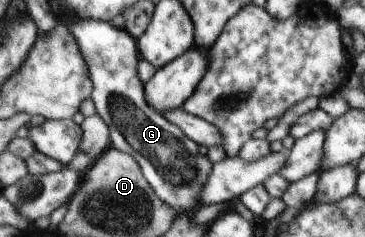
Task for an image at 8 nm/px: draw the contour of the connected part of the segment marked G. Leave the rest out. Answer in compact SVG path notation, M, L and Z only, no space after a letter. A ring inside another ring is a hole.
M59 16L59 21L63 22L75 36L85 63L88 65L92 81L90 97L95 104L96 112L109 127L111 145L132 155L133 159L137 160L145 179L167 205L174 207L177 211L195 212L199 208L200 191L205 185L213 164L200 155L199 144L189 139L177 124L172 124L163 114L155 111L146 102L144 83L137 76L137 63L141 58L136 39L127 30L115 28L109 22L87 18L75 21L75 17L77 16Z

